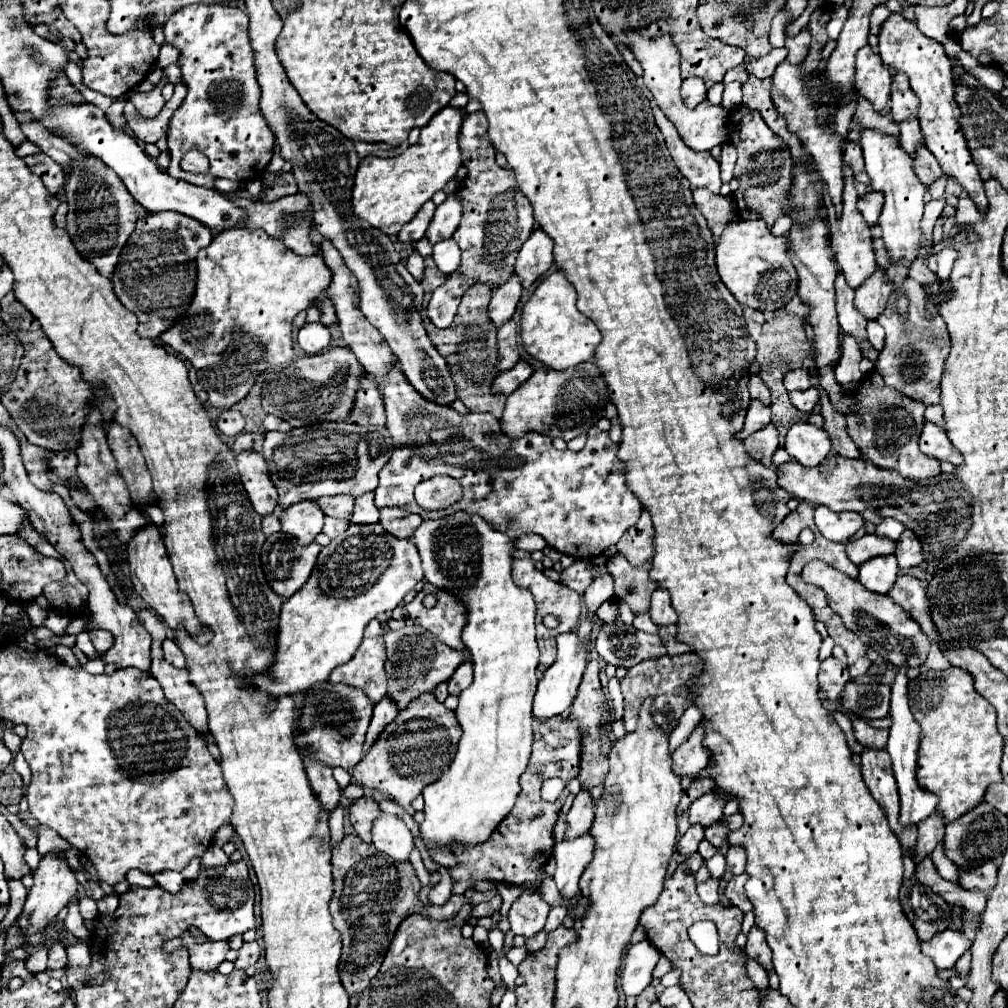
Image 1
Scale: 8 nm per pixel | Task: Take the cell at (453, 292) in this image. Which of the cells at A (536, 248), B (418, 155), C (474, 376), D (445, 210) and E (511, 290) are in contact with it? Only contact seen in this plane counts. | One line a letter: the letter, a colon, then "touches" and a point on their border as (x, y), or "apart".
A: touches (520, 248)
B: touches (458, 138)
C: touches (460, 302)
D: touches (461, 213)
E: touches (504, 283)

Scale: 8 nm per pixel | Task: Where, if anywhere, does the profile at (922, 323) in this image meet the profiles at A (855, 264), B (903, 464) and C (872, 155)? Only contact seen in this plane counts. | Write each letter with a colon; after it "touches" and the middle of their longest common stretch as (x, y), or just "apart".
A: apart
B: touches (899, 390)
C: touches (906, 297)

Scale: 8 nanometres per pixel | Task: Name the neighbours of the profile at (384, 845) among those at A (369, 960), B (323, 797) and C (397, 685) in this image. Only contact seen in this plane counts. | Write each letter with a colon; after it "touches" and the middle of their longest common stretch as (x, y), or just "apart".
A: touches (386, 854)
B: apart
C: apart

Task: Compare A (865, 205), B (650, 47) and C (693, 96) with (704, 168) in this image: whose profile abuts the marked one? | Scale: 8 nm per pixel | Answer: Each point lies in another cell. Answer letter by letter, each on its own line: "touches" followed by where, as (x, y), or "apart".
A: apart
B: touches (679, 133)
C: apart

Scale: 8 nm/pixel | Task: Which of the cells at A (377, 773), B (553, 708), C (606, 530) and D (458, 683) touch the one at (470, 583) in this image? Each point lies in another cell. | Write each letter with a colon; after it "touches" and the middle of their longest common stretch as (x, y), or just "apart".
A: touches (453, 757)
B: touches (533, 696)
C: touches (473, 514)
D: touches (473, 678)

